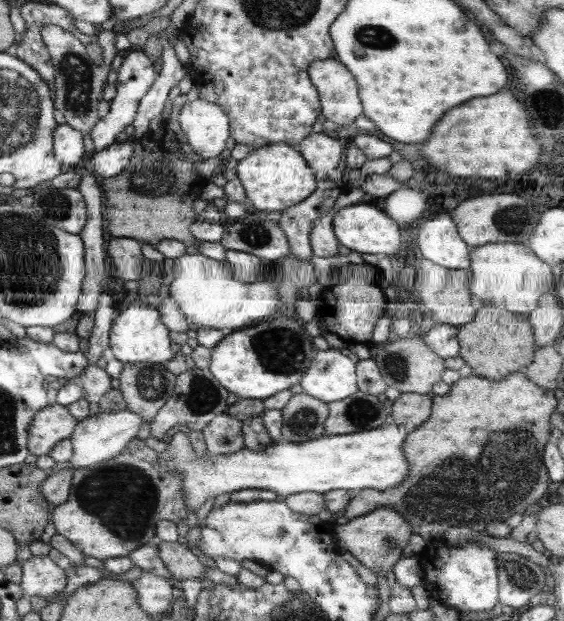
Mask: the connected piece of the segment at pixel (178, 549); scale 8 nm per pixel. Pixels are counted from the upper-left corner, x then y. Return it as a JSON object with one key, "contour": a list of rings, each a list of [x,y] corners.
{"contour":[[[156,540],[155,548],[157,549],[158,557],[169,571],[170,576],[179,581],[195,577],[202,577],[203,566],[197,562],[197,557],[181,543],[165,542]]]}

